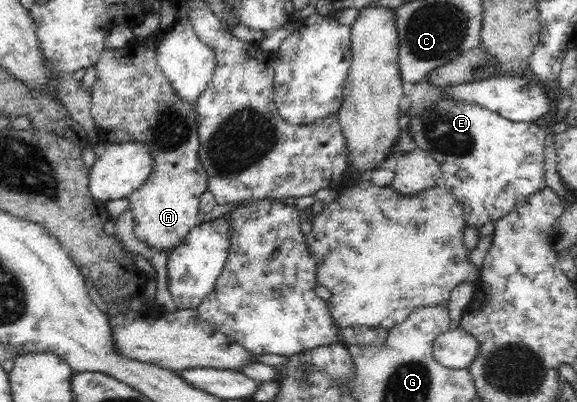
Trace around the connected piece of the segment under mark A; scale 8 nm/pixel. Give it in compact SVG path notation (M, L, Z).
M134 40L126 47L121 49L109 49L106 47L101 54L101 57L94 65L96 68L96 80L92 90L90 91L92 101L90 114L93 116L97 129L99 129L101 133L105 133L105 135L107 135L107 141L110 141L114 144L141 142L151 146L151 152L153 152L154 161L153 171L151 171L151 175L147 177L147 181L145 181L143 185L140 185L139 189L136 189L128 196L131 214L133 214L133 232L138 240L145 242L151 249L154 249L155 251L163 251L164 249L170 253L173 251L173 249L175 249L175 247L179 247L179 245L181 245L181 242L185 240L185 237L187 237L189 231L191 231L193 227L200 225L200 221L198 220L199 203L201 195L208 190L208 186L206 185L207 174L205 173L205 170L203 169L198 156L198 149L200 145L198 138L198 117L195 111L195 107L193 107L190 103L186 103L186 101L180 99L180 97L178 97L178 95L174 92L173 86L165 77L161 67L159 67L156 55L157 53L154 50L154 46L147 40Z

